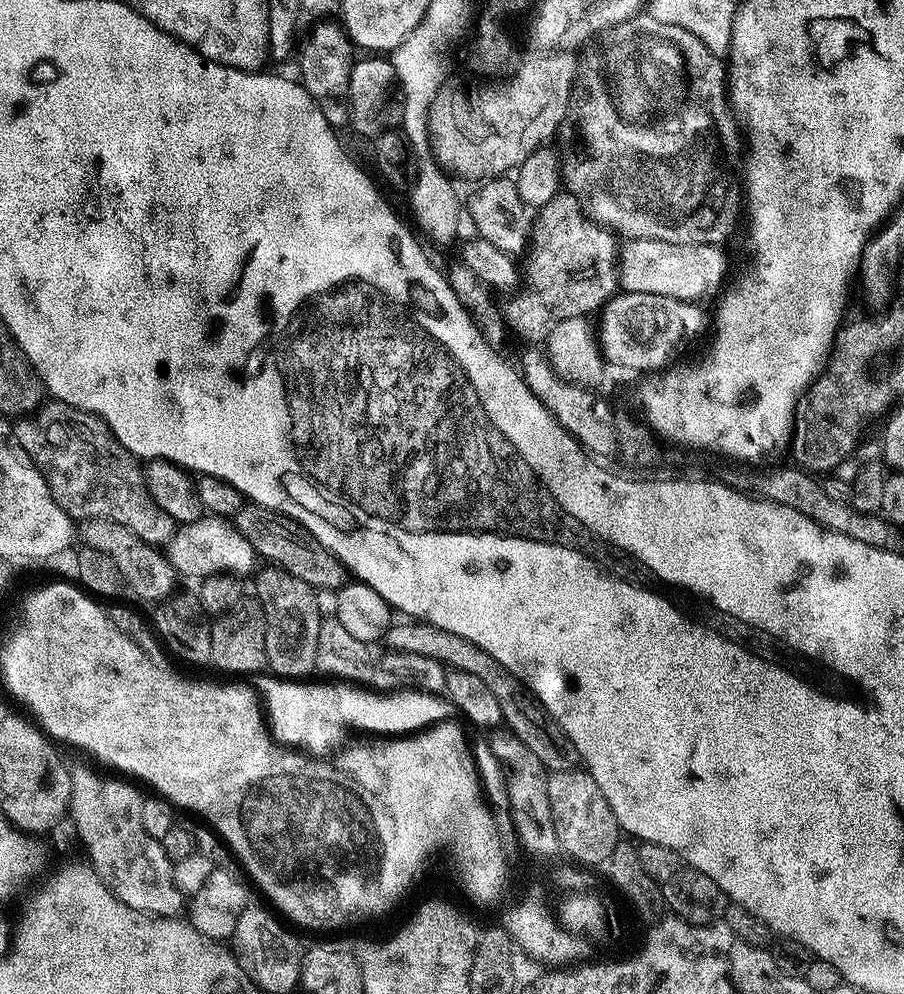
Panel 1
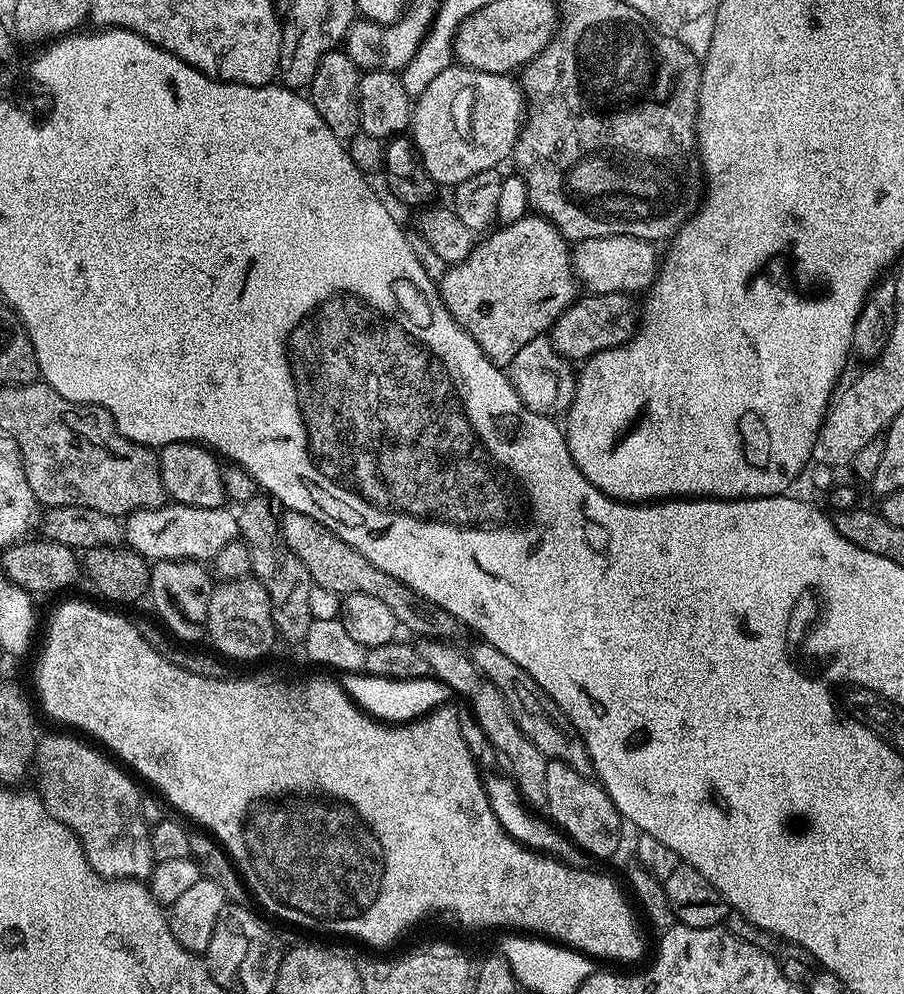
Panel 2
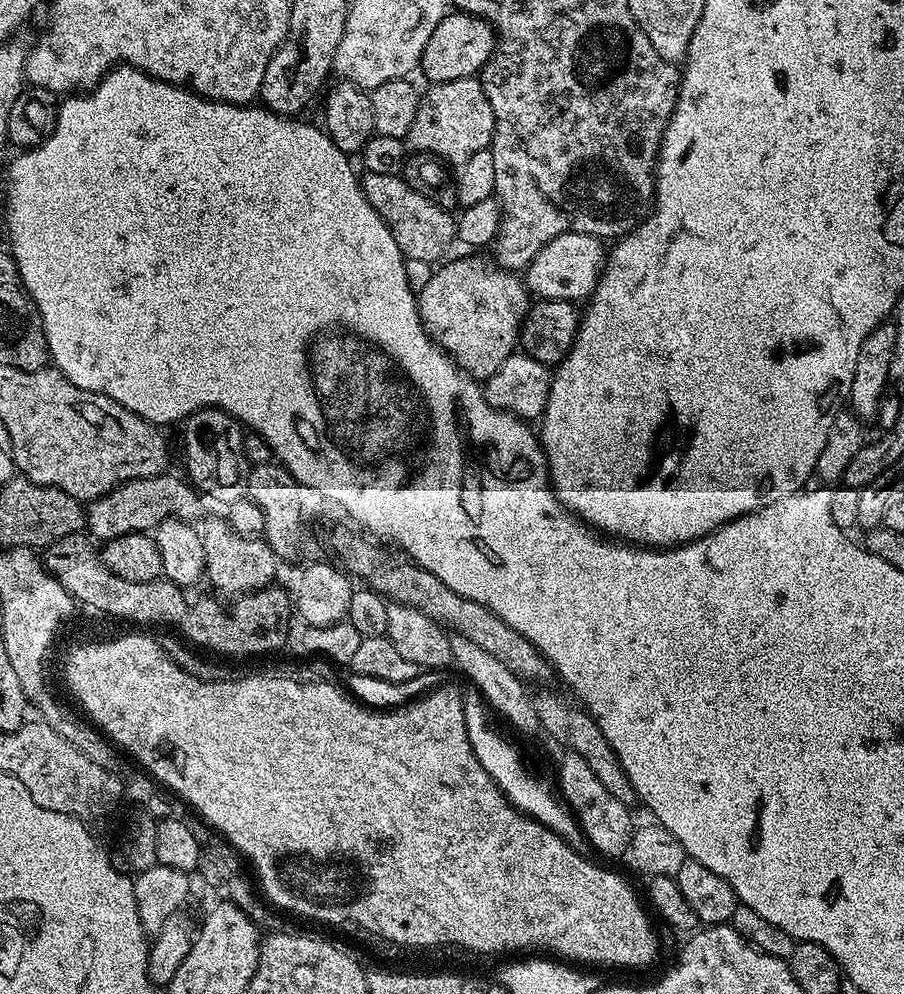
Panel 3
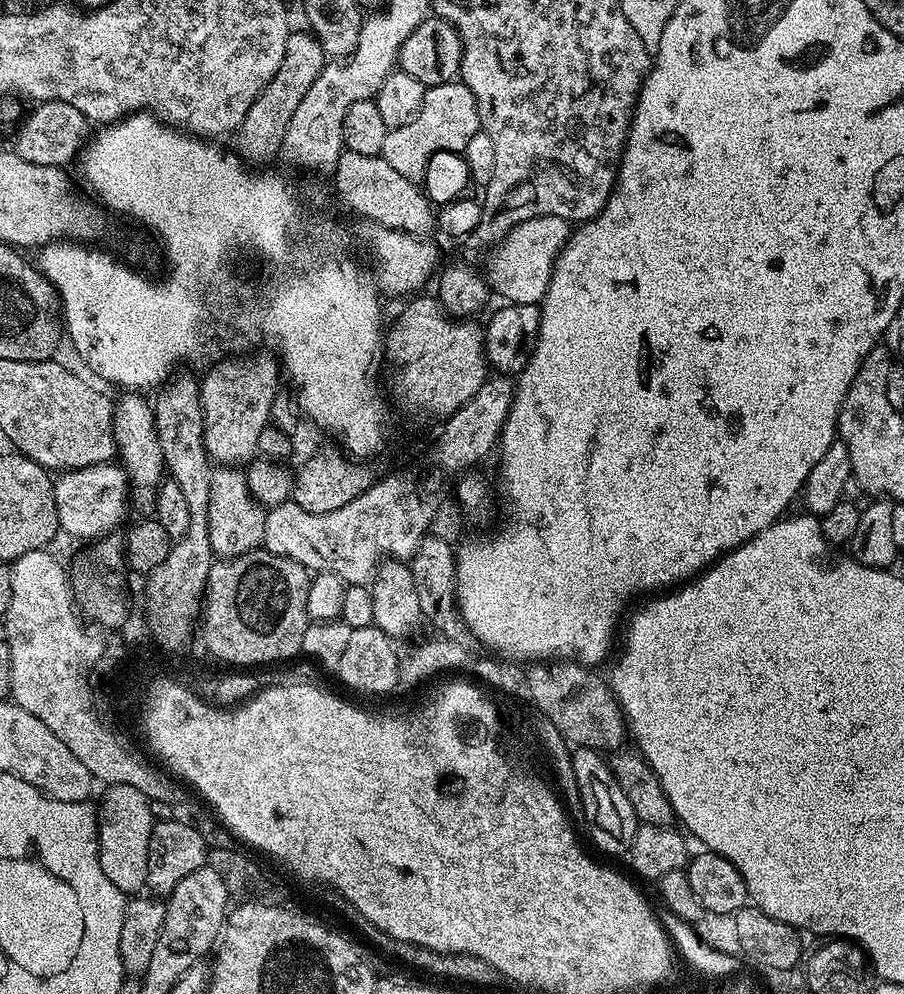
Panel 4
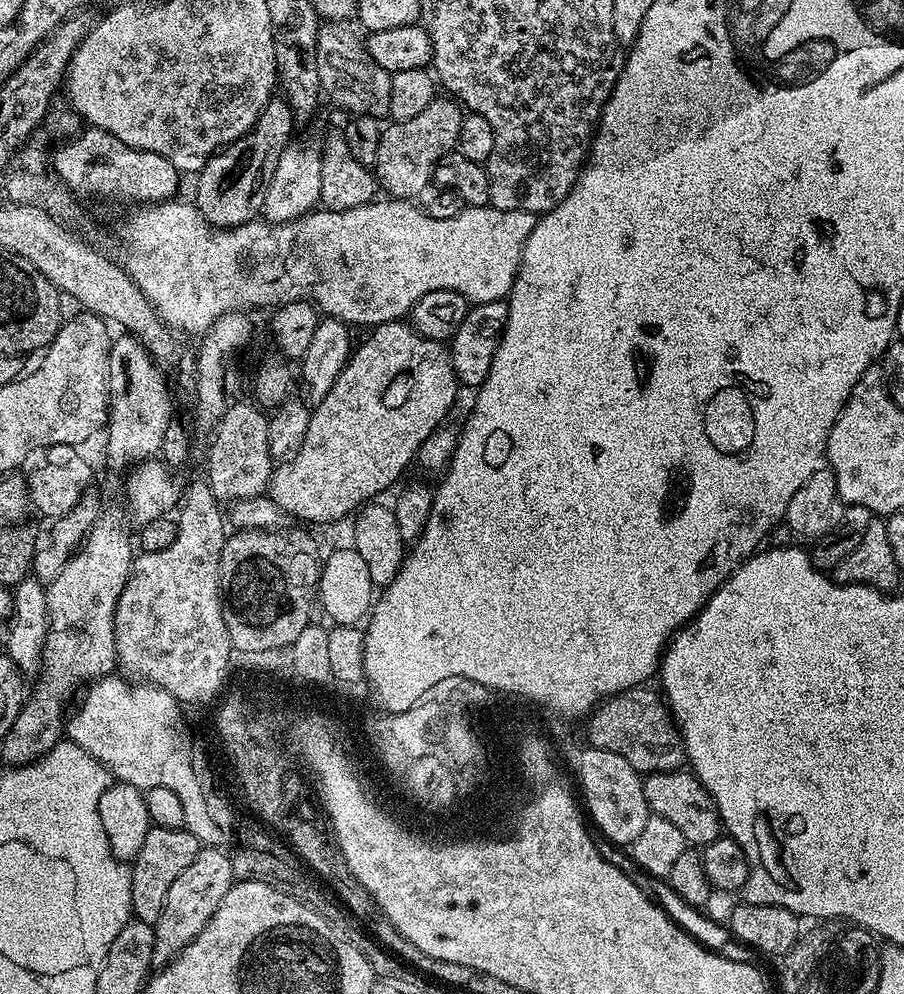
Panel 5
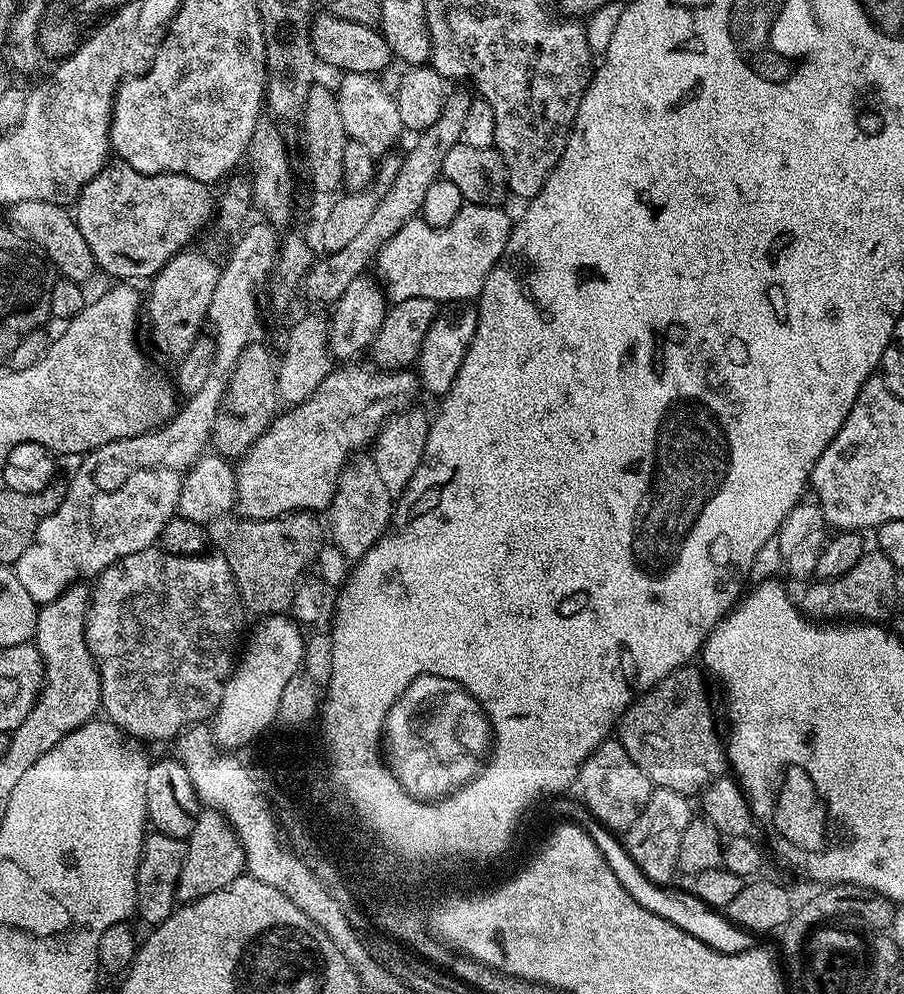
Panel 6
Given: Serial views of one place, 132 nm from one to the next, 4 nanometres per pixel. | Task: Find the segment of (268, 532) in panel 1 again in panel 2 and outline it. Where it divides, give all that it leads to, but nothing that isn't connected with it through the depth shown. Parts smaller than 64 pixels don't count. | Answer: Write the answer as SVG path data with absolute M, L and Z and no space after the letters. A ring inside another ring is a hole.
M287 510L281 511L278 519L280 533L286 546L298 558L298 562L306 566L313 585L336 592L341 598L352 594L368 594L378 598L384 605L390 606L397 625L401 629L409 628L410 631L417 632L417 637L448 640L455 634L458 622L449 612L442 610L436 604L431 604L414 590L410 590L410 586L386 574L386 570L378 570L378 566L374 566L370 558L358 554L354 546L342 542L342 538L338 538L329 528L322 526L322 522L301 512Z

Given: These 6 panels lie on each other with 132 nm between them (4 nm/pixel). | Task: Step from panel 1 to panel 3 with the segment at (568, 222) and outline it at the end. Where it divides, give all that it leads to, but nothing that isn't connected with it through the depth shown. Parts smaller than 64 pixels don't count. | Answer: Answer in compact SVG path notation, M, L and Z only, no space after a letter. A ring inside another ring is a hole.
M484 254L460 256L449 264L441 263L432 273L426 286L416 297L416 308L420 312L420 324L434 343L451 358L458 367L471 374L477 382L483 382L517 351L520 327L530 307L530 293L525 281L515 271L501 268Z

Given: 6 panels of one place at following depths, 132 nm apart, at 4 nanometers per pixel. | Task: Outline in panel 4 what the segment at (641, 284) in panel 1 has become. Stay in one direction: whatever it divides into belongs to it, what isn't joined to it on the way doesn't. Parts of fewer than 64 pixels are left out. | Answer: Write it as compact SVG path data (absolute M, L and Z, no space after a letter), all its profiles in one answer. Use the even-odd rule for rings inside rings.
M535 216L514 226L491 249L492 257L482 271L488 287L501 296L501 301L510 304L539 305L550 286L552 271L558 254L570 235L569 221L557 216Z

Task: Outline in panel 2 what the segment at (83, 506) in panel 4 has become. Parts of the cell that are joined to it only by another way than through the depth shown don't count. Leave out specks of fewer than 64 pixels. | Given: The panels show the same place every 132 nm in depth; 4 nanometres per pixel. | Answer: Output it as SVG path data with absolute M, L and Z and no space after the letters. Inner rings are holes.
M165 502L158 508L139 508L137 512L129 512L123 521L124 540L127 547L149 562L159 560L190 560L210 562L231 540L240 536L240 527L236 521L236 512L231 507L199 508L175 502Z

